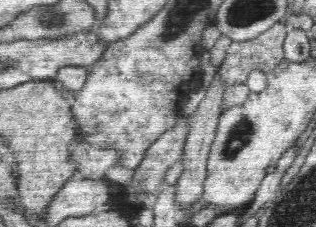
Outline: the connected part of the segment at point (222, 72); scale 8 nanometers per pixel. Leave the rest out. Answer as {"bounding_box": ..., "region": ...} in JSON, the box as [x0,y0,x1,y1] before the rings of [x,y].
{"bounding_box":[217,21,288,88],"region":[[[284,21],[272,25],[270,29],[260,33],[254,39],[242,42],[232,42],[228,48],[227,55],[221,67],[217,71],[220,76],[220,82],[224,84],[224,88],[237,84],[246,84],[248,75],[253,70],[260,70],[266,74],[272,72],[278,65],[285,60],[283,43],[288,31],[284,28]]]}

